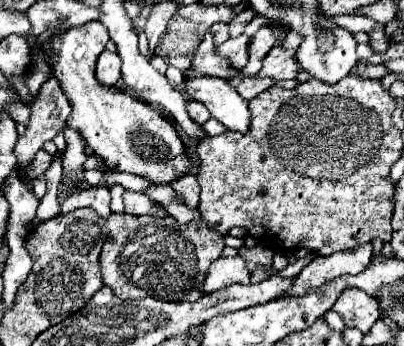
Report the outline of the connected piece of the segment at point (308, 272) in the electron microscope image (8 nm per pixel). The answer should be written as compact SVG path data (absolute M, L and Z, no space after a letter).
M371 244L357 246L355 250L335 252L331 256L315 256L297 276L293 286L285 292L285 296L301 296L313 288L323 286L325 282L343 276L343 274L359 274L371 262L373 248Z

